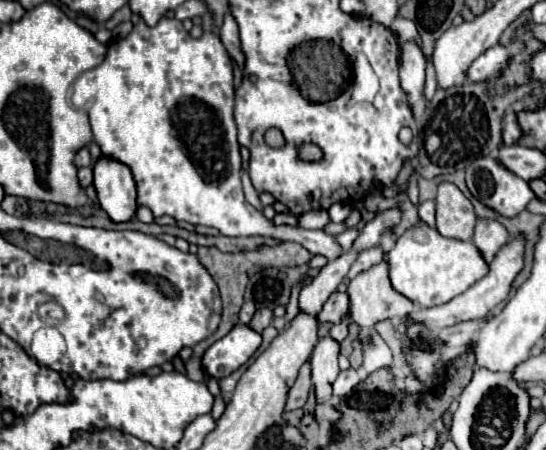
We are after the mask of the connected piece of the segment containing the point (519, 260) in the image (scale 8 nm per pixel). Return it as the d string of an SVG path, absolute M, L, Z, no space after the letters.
M513 236L505 246L499 248L497 256L491 262L491 270L479 280L475 282L467 292L455 296L451 302L441 304L441 306L433 306L433 308L425 308L413 314L413 320L417 322L425 322L431 328L447 328L453 326L457 322L465 322L465 320L475 320L475 318L485 318L497 304L501 304L511 290L513 280L517 278L517 274L523 270L523 258L525 258L525 242L521 240L521 236Z

